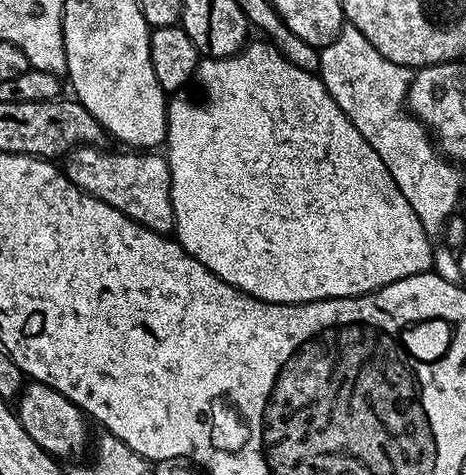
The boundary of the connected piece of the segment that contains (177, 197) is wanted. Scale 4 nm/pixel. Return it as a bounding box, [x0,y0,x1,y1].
[165,39,435,305]

